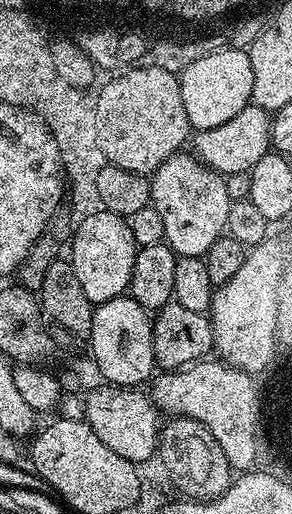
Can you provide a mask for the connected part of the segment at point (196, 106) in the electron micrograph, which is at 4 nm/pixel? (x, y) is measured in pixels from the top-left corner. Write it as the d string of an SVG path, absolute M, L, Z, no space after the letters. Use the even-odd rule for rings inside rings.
M216 52L216 56L201 58L200 64L186 66L182 106L186 106L189 125L201 132L222 126L222 122L234 118L238 110L252 103L253 90L254 66L250 66L250 58L240 56L240 52Z

